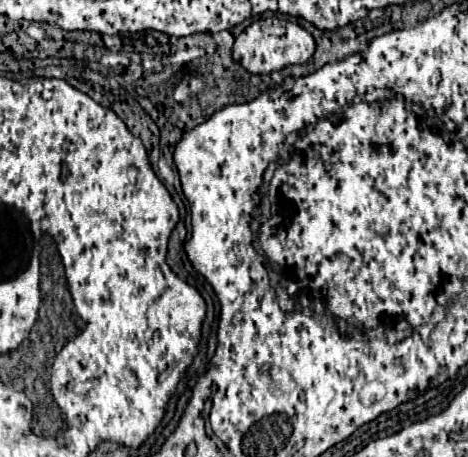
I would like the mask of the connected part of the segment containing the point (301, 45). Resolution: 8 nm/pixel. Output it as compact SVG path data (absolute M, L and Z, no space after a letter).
M263 17L255 23L251 23L233 45L233 59L241 63L249 73L271 73L279 71L287 65L297 65L309 61L309 57L315 53L315 39L313 35L301 27L295 21L283 19L283 17Z

